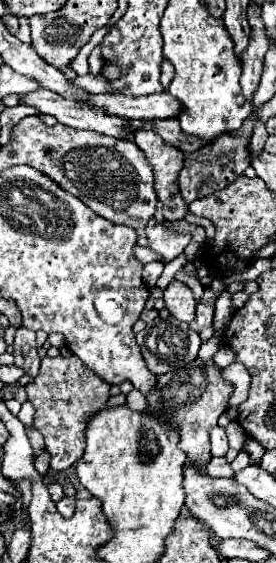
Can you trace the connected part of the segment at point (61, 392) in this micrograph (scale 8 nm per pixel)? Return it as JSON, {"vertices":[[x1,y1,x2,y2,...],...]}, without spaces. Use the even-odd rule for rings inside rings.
{"vertices":[[45,357,41,361,39,375,33,383,25,385,29,401,35,407,35,429,45,439,45,449,51,453,51,471,69,469,81,459,85,449,85,425,87,419,103,409,109,399,109,383,89,371,81,359,71,357]]}

